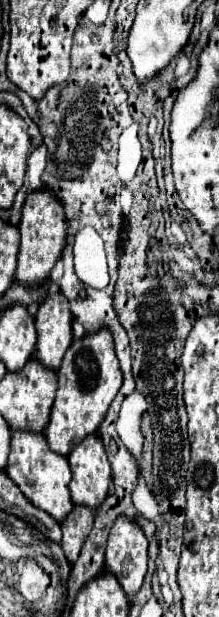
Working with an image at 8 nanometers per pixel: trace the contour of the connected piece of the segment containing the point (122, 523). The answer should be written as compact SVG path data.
M119 517L109 533L105 565L117 577L129 599L141 589L147 571L147 539L127 517Z

